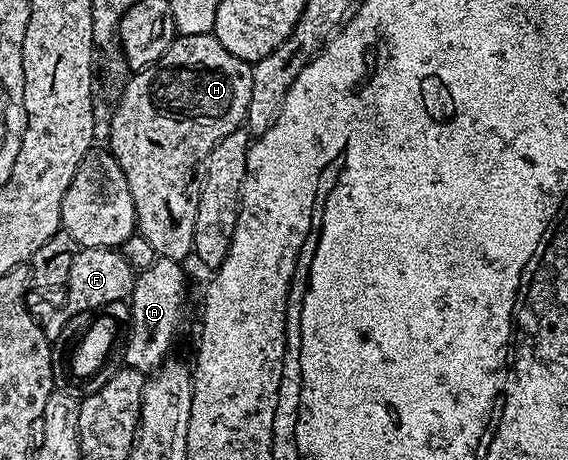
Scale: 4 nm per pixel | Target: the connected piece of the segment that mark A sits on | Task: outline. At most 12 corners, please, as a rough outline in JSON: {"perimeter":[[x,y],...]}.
{"perimeter":[[158,257],[134,278],[124,361],[143,375],[171,356],[186,273]]}

